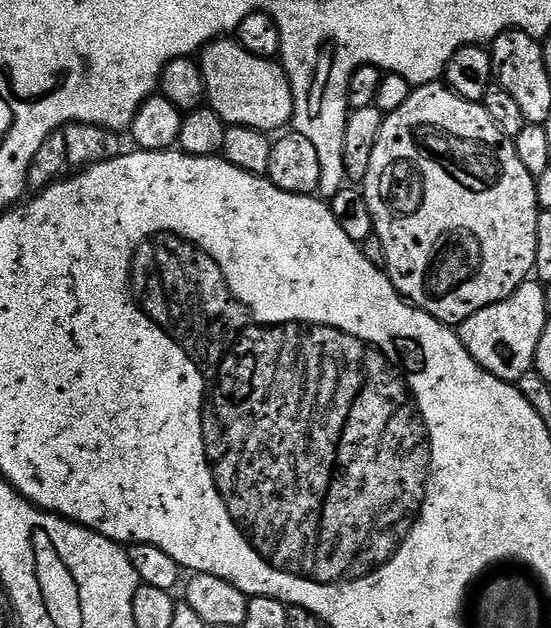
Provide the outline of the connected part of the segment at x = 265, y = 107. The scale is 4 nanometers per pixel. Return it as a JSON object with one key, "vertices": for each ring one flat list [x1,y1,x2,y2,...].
{"vertices":[[236,40,210,42,200,51,199,61,205,77,208,105,229,126,281,132,292,123,295,86,285,75,285,67,280,61,255,56]]}

